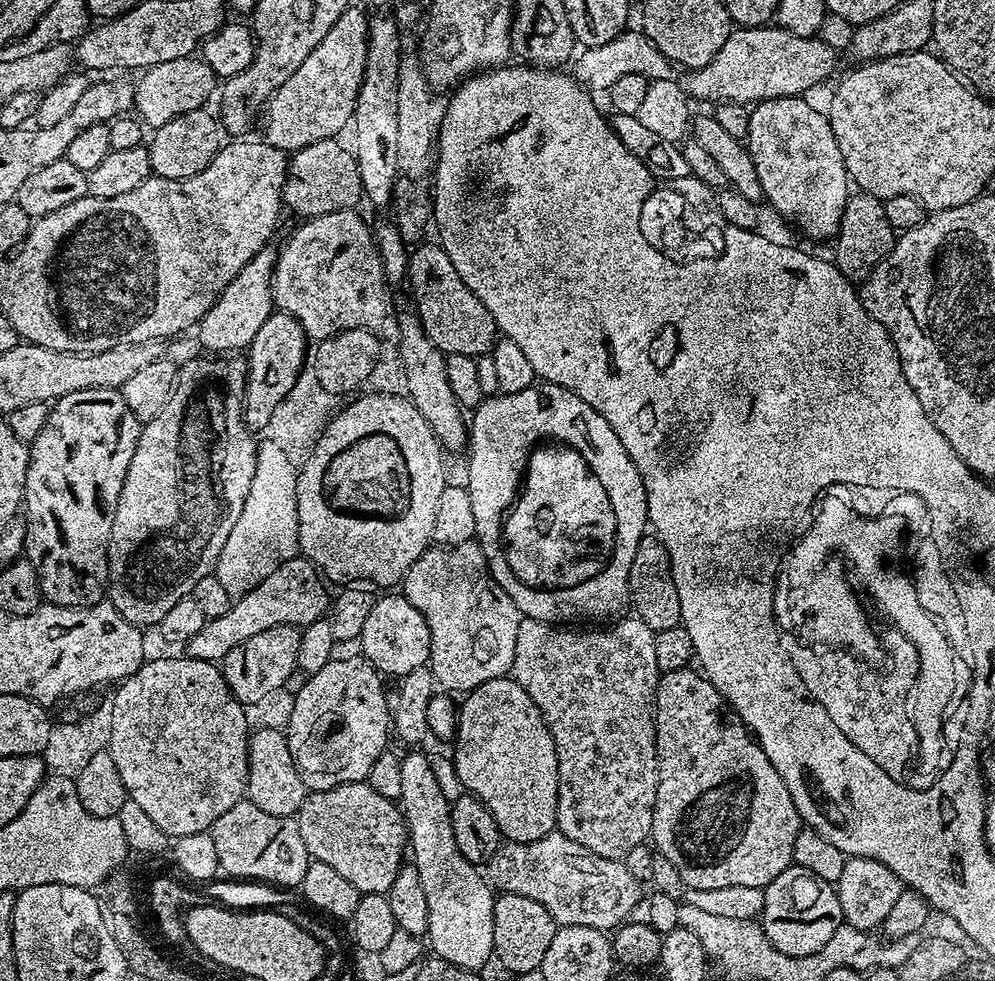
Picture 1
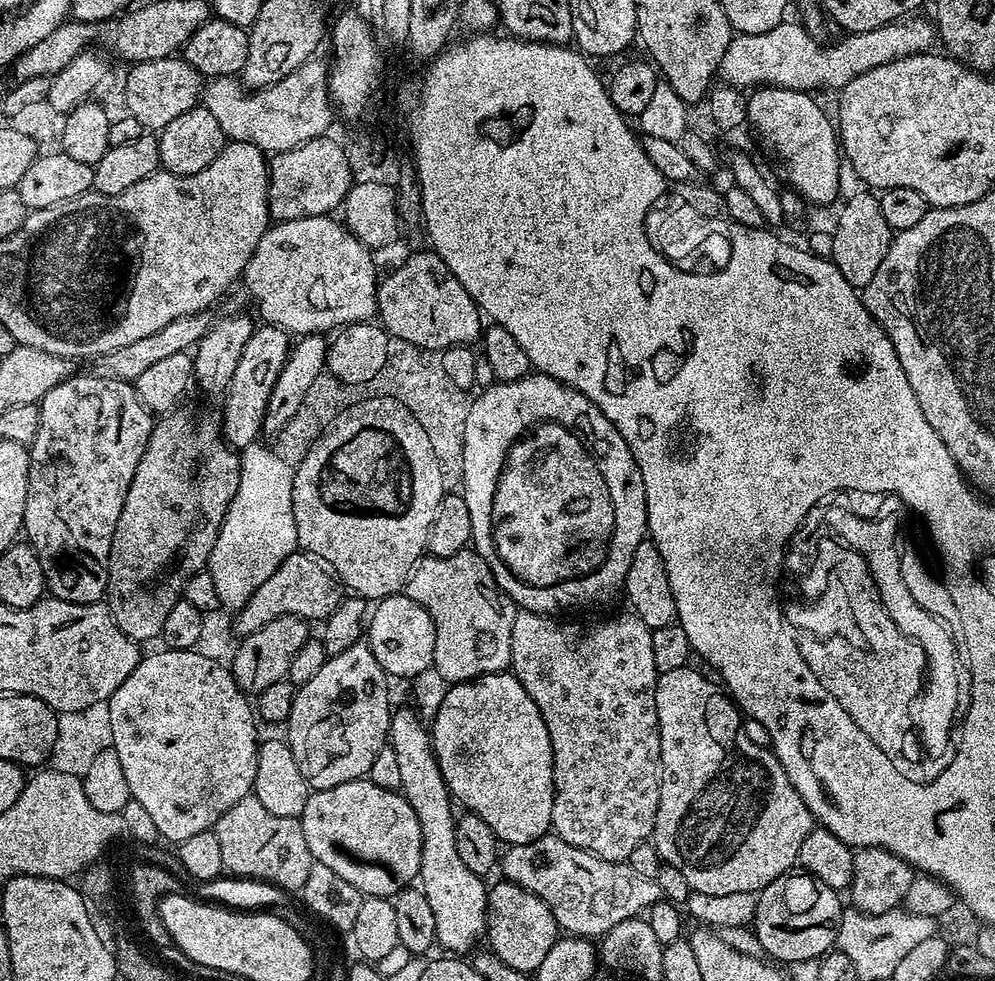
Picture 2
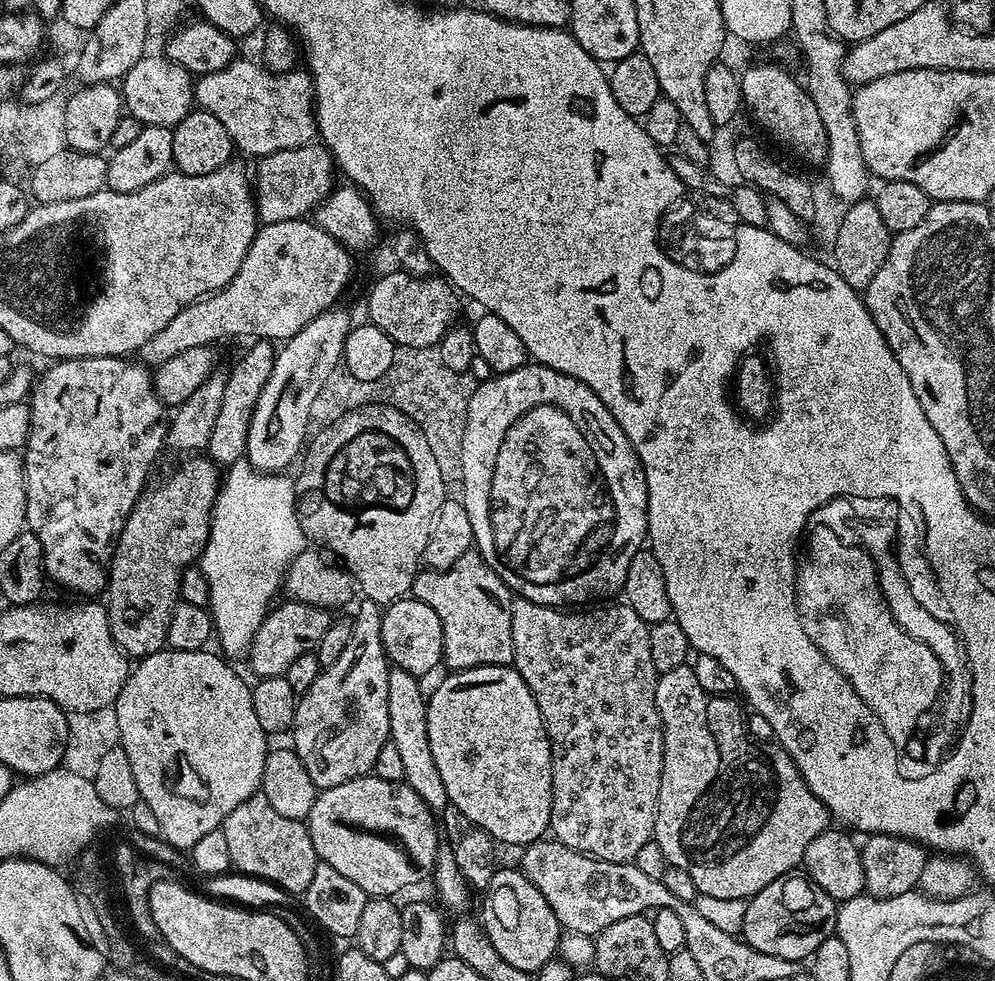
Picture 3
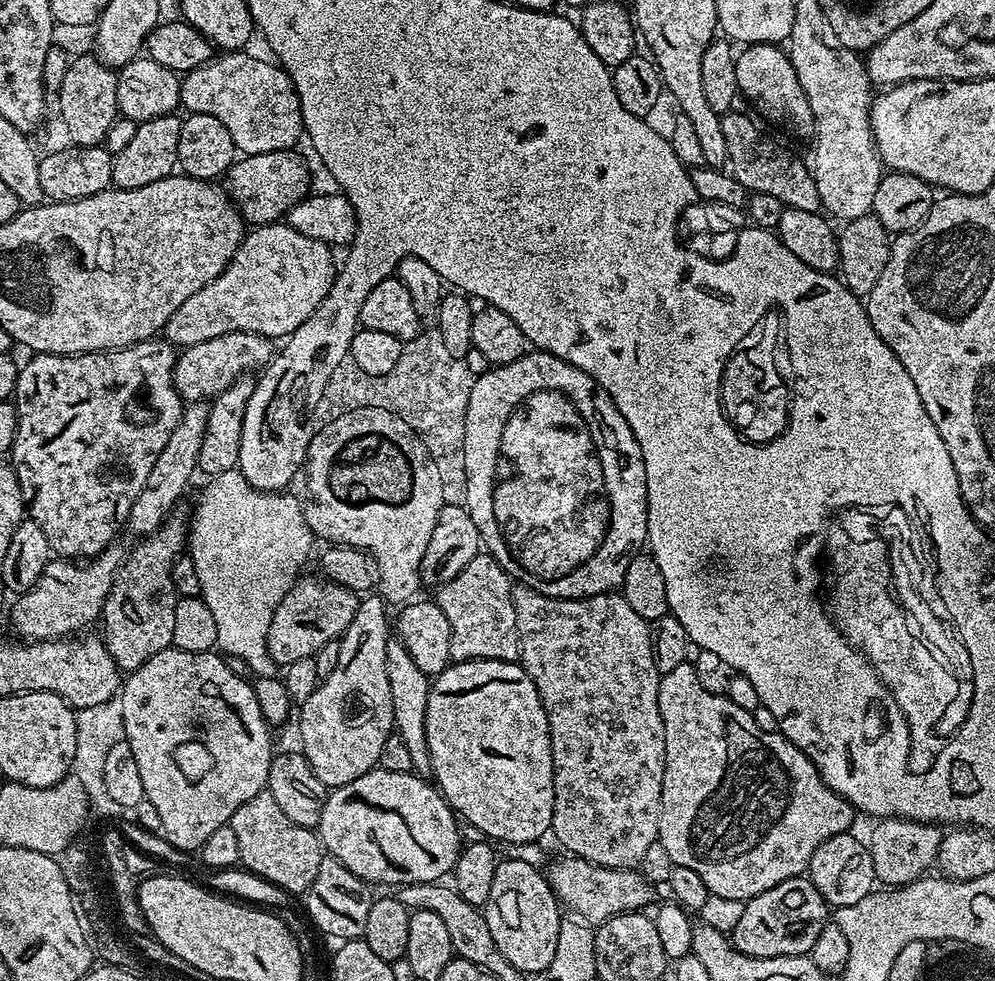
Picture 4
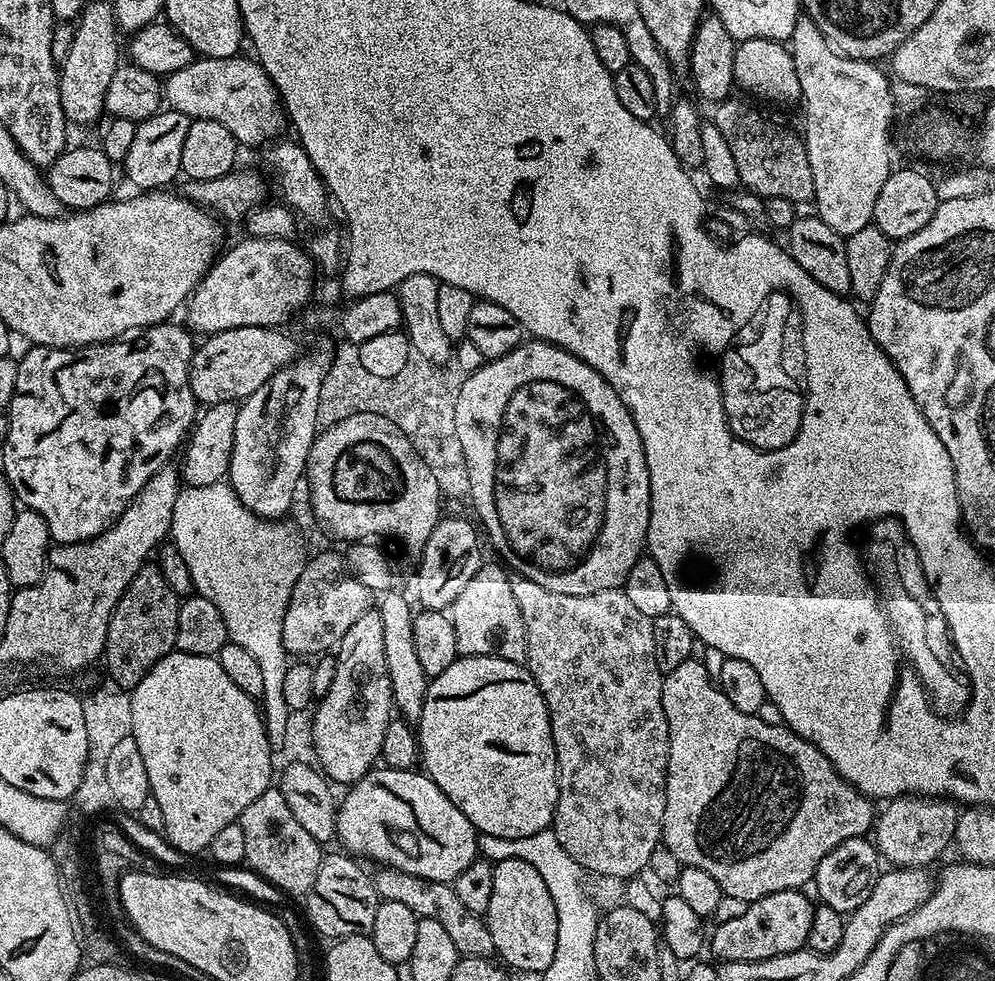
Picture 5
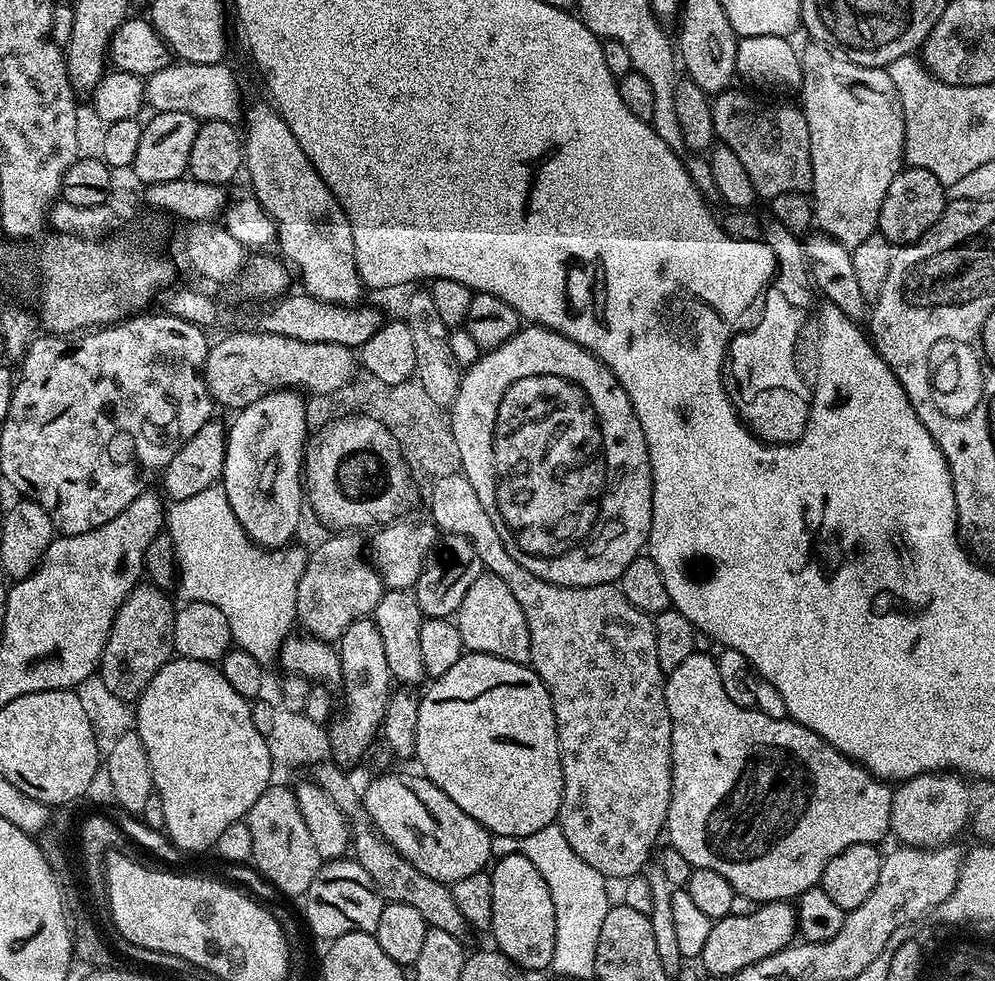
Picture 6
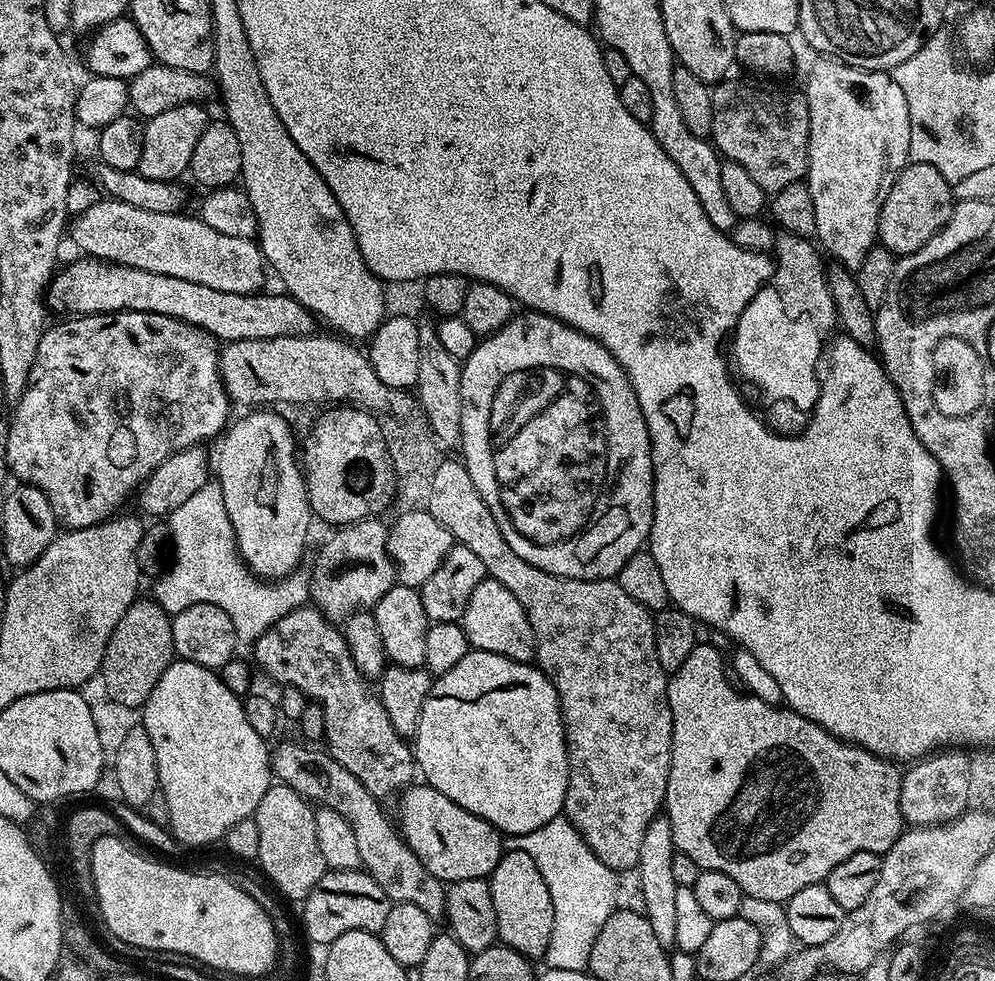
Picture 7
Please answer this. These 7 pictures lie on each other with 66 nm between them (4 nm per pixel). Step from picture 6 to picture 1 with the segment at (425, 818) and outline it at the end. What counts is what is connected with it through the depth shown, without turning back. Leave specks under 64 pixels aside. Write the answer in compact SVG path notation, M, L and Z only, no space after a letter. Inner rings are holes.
M366 782L359 784L343 784L321 792L309 791L305 795L298 813L302 842L306 842L306 850L313 860L326 862L326 866L334 866L346 882L350 882L361 893L379 892L387 894L406 860L406 825L403 811L393 801L382 798L378 790L374 790Z

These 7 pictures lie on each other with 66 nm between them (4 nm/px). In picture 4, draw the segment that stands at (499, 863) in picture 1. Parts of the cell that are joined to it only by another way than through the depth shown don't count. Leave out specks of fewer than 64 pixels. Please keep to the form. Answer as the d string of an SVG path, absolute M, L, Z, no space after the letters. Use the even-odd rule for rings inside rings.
M571 854L561 855L561 860L546 868L548 884L556 899L569 913L575 914L581 921L599 926L603 920L616 916L620 912L638 912L652 900L653 885L649 884L639 871L627 868L607 868L586 862Z

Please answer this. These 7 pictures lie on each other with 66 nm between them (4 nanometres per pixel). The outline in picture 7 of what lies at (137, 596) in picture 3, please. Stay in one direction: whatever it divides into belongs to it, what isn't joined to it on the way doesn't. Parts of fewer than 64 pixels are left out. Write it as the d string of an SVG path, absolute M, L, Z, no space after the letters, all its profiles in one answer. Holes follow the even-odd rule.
M138 598L130 610L122 614L118 626L114 626L114 634L110 634L98 674L106 682L106 690L110 690L110 698L114 698L114 702L140 710L150 698L150 690L158 686L158 678L162 678L173 659L172 616L164 612L155 599Z

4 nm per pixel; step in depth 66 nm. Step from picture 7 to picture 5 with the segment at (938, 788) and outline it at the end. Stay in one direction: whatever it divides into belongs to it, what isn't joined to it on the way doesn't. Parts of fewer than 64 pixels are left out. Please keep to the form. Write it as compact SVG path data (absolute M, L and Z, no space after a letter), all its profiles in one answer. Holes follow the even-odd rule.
M905 794L887 801L874 820L876 851L889 865L898 868L927 869L956 839L958 808L947 798L925 798Z

